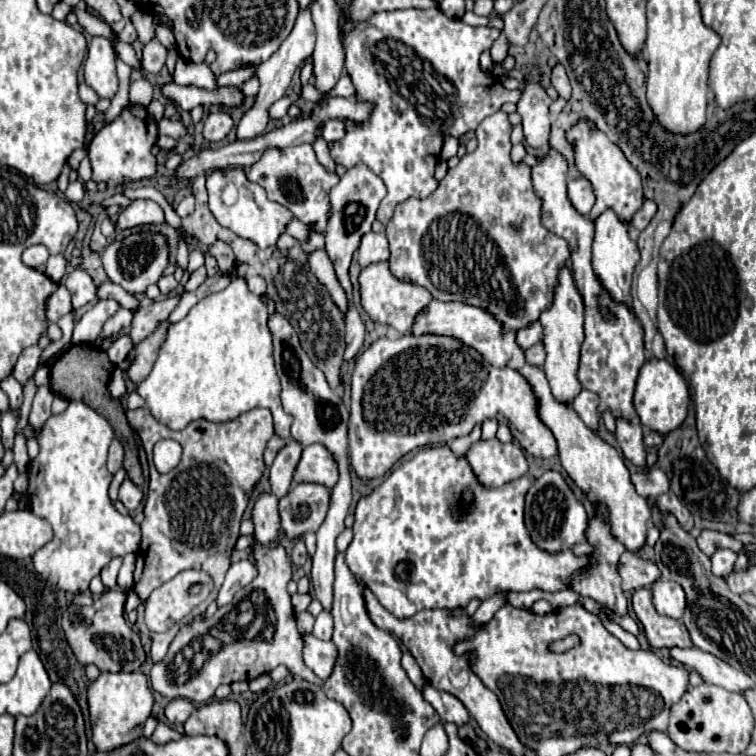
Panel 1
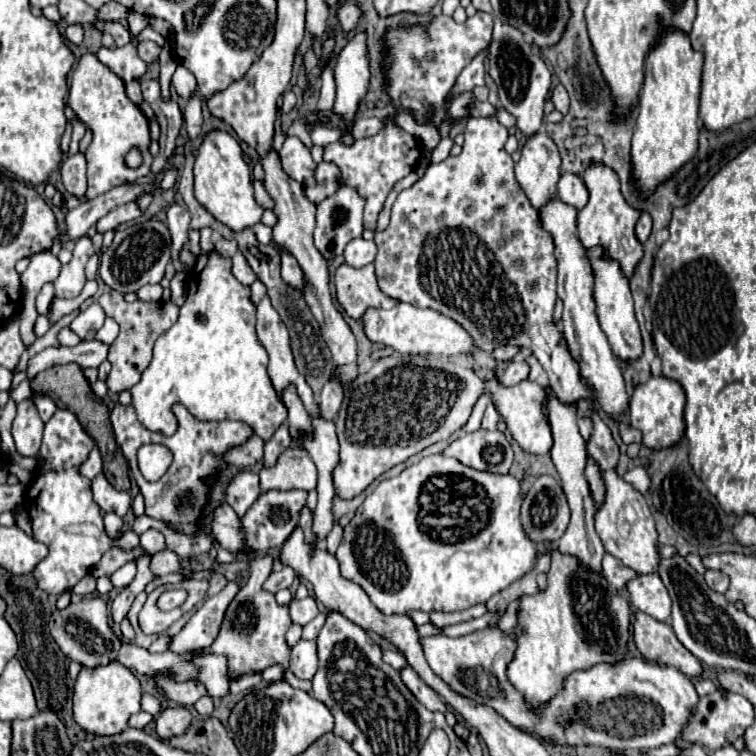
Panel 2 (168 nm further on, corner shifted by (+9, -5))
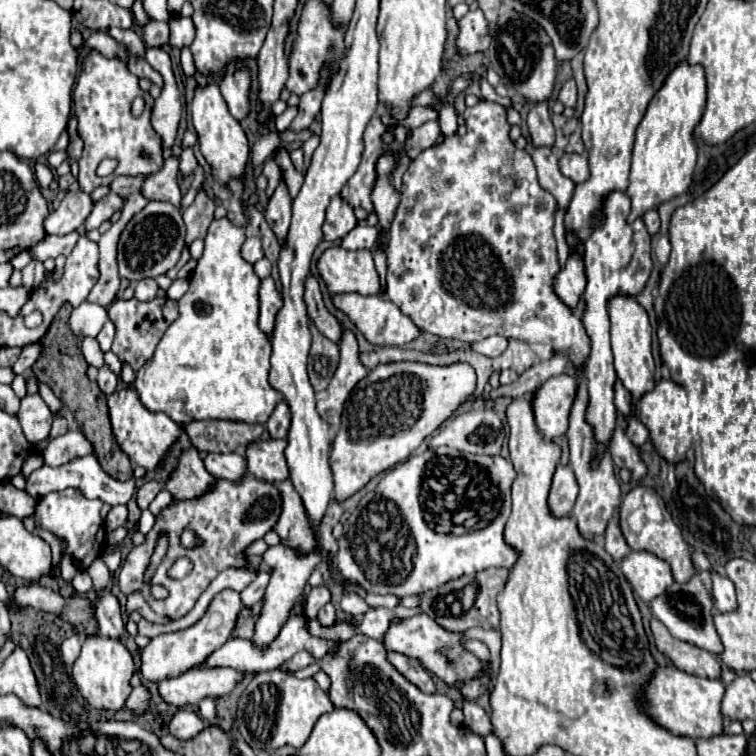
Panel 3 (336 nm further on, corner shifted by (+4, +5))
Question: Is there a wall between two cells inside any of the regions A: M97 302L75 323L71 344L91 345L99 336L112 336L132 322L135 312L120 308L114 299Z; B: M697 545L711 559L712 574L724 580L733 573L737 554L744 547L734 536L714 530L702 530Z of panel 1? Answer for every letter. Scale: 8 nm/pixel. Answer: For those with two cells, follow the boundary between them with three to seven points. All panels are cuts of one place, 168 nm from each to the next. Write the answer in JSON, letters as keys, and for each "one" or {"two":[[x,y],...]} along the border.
{"A":{"two":[[120,308],[102,326],[101,335]]},"B":{"two":[[737,553],[730,548],[717,548],[709,556]]}}

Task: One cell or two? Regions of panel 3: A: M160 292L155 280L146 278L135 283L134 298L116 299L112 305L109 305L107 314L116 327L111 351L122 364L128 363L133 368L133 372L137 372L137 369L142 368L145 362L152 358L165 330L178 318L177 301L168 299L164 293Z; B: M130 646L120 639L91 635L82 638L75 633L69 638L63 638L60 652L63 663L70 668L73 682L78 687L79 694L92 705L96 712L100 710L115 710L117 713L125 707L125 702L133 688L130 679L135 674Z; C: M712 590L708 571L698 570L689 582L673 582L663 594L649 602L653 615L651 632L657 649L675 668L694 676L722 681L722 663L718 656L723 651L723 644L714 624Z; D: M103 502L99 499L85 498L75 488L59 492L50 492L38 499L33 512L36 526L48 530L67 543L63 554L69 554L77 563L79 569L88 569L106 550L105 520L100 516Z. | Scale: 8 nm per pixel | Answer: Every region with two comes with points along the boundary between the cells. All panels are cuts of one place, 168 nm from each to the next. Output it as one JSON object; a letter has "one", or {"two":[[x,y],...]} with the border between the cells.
{"A":{"two":[[160,293],[151,299],[143,301],[134,298]]},"B":{"two":[[82,638],[79,653],[70,667]]},"C":{"two":[[653,617],[676,638],[710,651],[717,656]]},"D":"one"}

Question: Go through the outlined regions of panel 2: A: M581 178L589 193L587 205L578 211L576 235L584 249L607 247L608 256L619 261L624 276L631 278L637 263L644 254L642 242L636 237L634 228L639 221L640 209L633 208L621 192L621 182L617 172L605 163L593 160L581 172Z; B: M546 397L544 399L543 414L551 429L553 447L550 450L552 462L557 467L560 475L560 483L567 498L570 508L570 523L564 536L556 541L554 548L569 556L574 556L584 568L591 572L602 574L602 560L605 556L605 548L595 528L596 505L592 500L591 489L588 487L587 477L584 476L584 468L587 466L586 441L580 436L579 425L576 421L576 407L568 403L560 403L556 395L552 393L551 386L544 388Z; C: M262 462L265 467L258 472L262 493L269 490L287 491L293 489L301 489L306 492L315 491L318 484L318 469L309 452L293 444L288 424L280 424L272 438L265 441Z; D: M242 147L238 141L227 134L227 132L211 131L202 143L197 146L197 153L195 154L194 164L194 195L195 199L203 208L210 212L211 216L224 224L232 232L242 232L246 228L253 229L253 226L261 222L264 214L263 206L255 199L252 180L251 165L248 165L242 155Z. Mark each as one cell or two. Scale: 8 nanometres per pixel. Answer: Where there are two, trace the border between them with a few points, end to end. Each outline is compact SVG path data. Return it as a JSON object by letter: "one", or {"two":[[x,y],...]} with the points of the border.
{"A":"one","B":"one","C":{"two":[[292,443],[275,460],[274,464],[265,466]]},"D":"one"}

